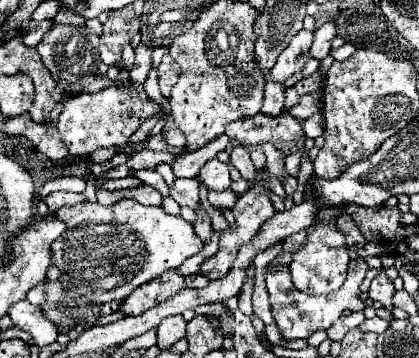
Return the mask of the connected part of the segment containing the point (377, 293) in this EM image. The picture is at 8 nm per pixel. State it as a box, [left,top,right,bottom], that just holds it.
[369,272,395,312]

